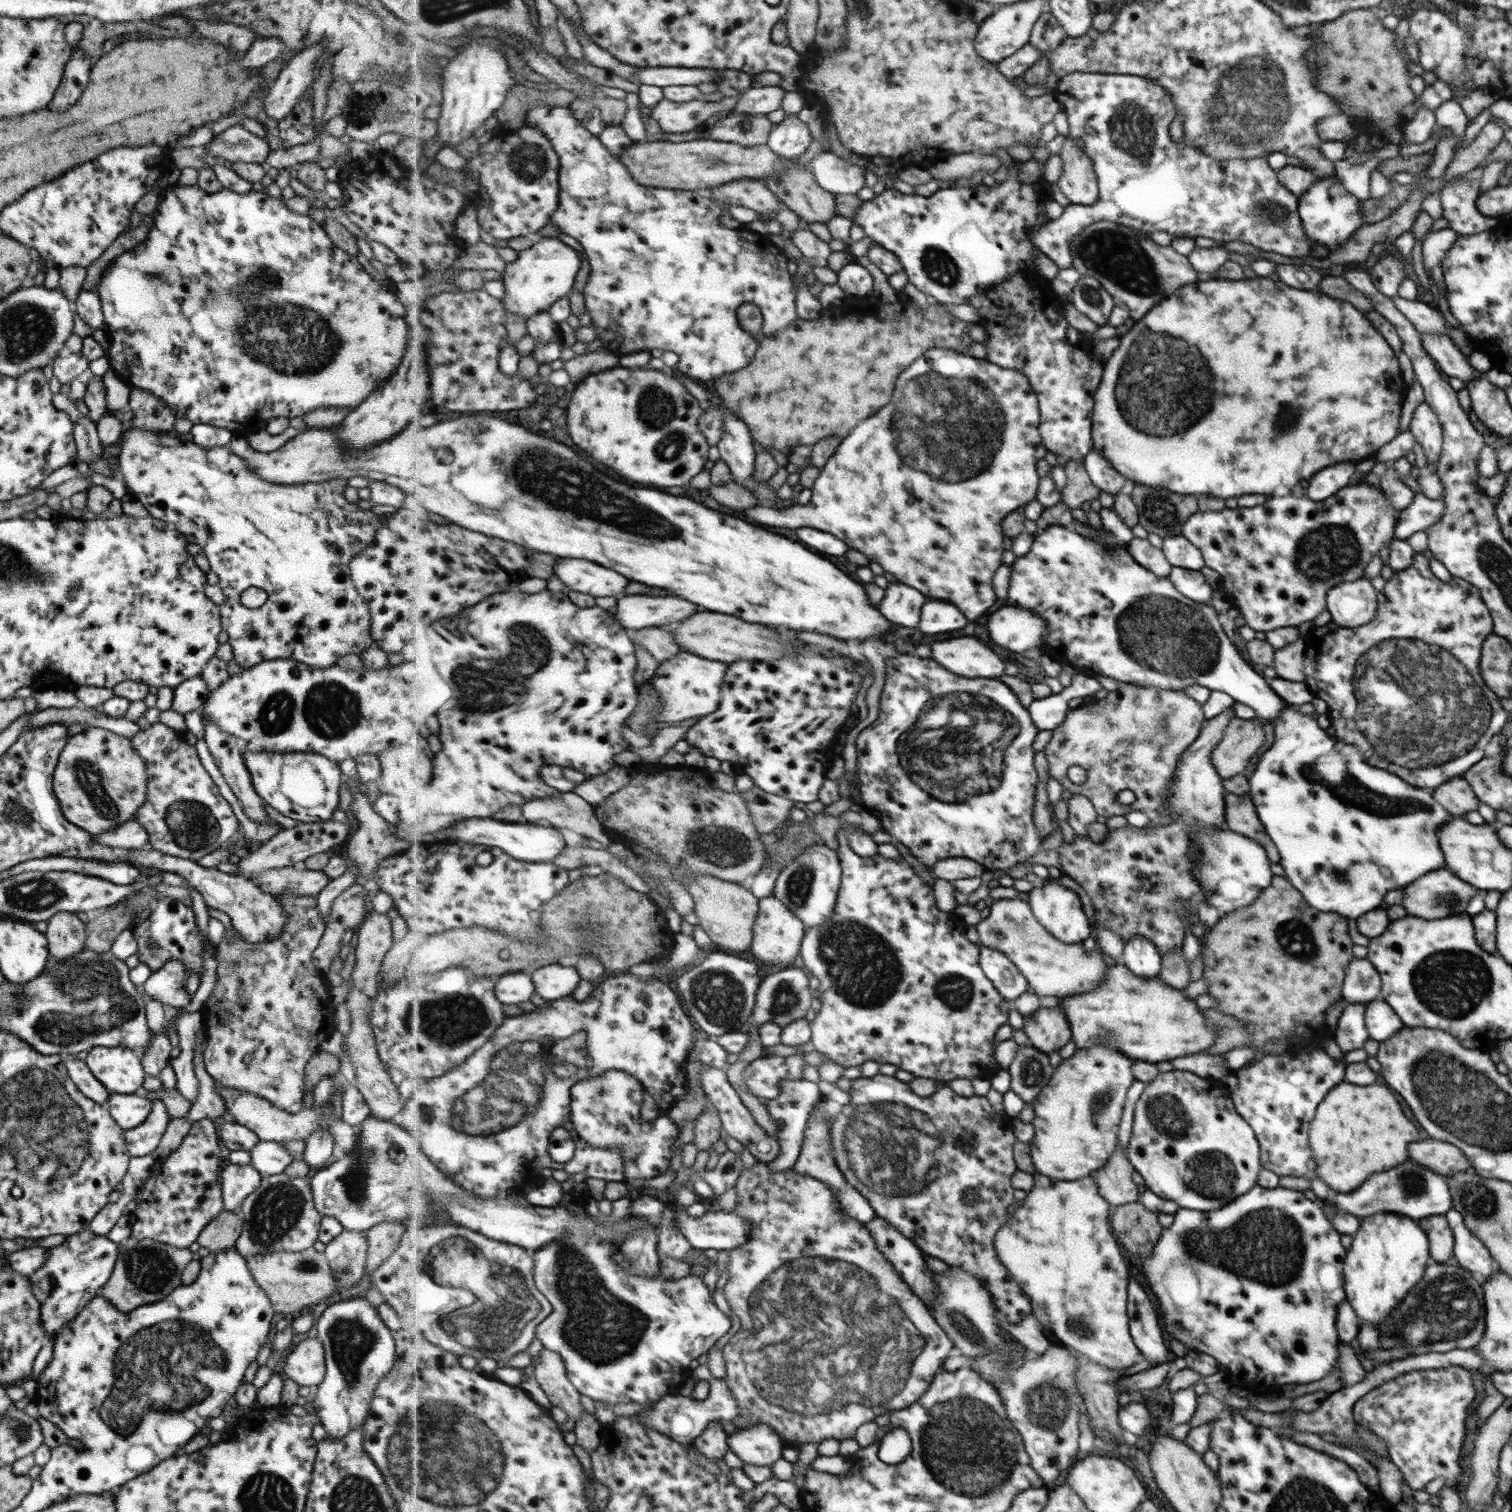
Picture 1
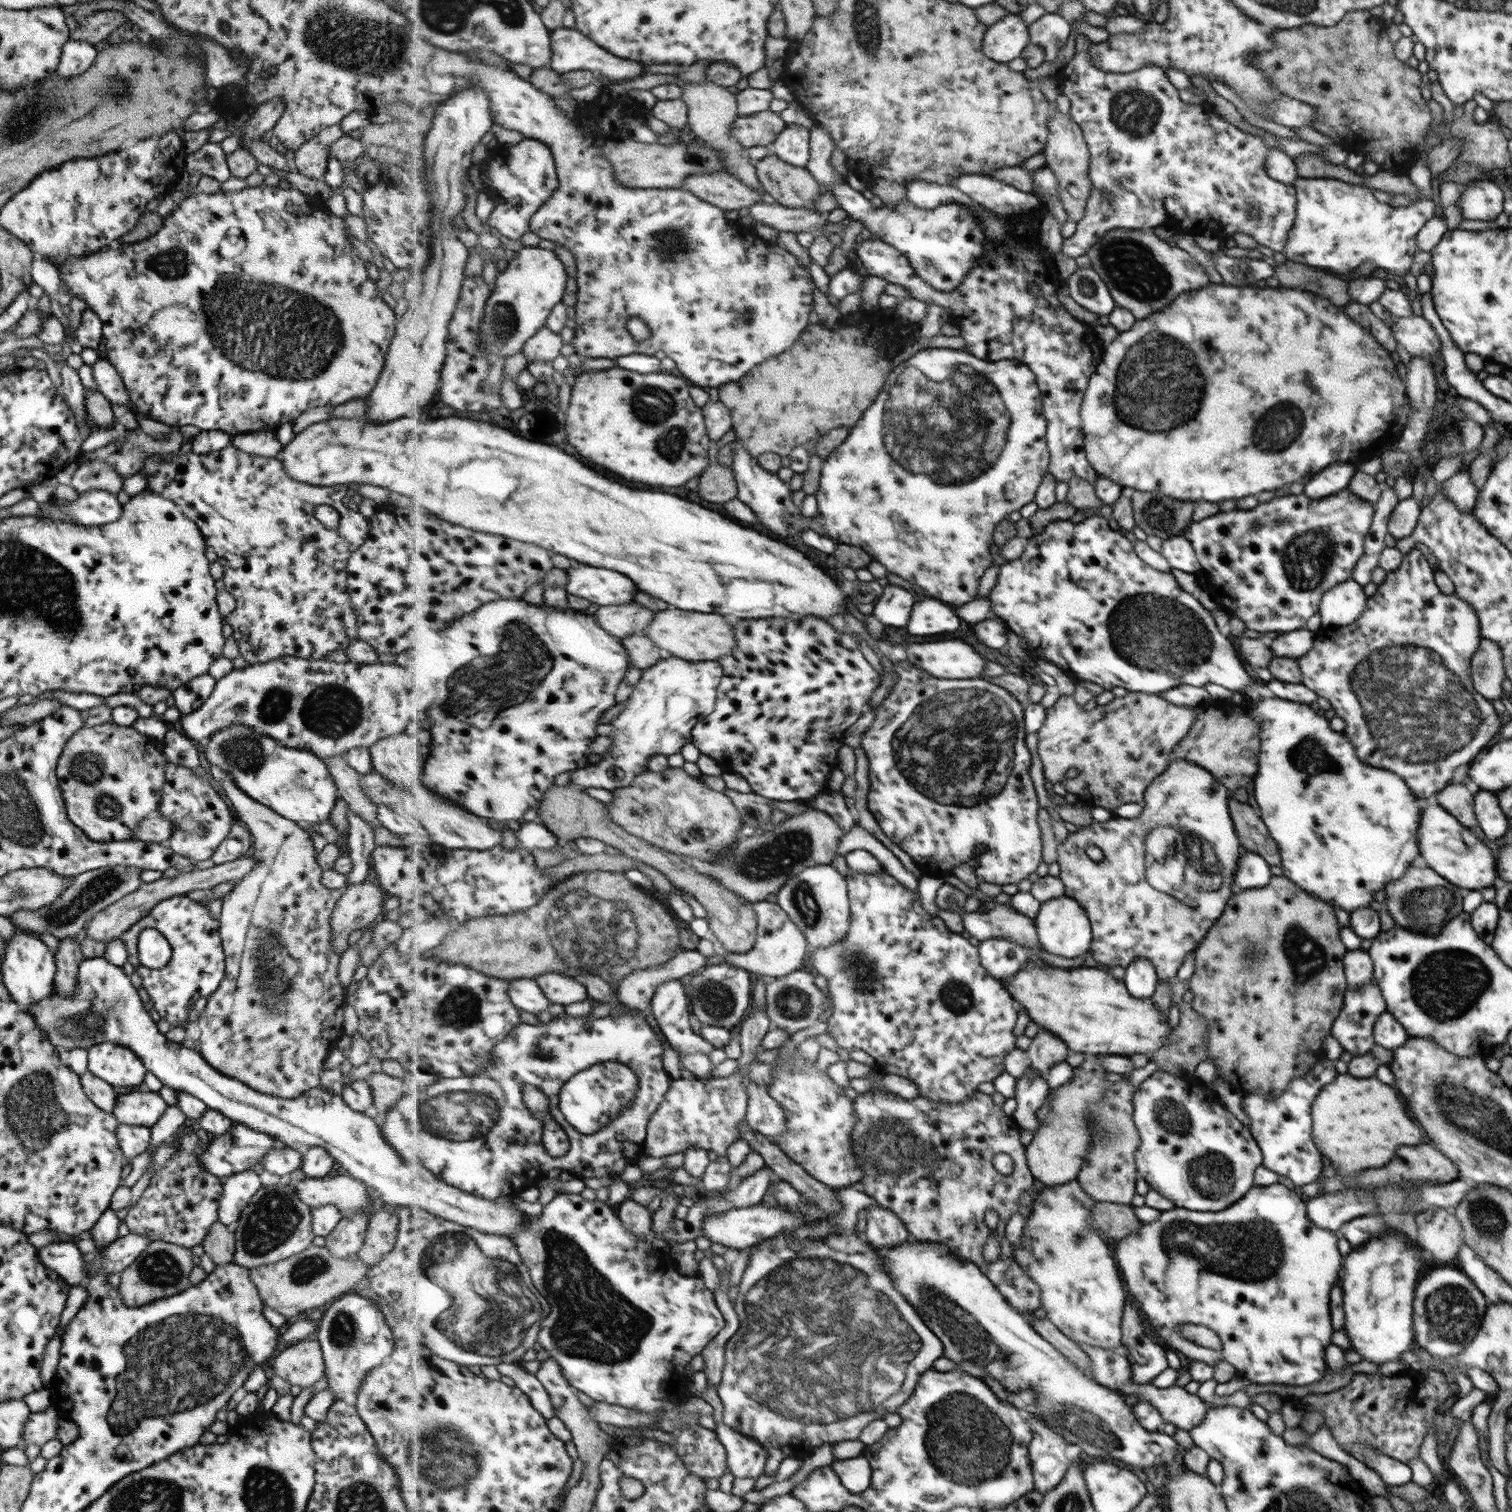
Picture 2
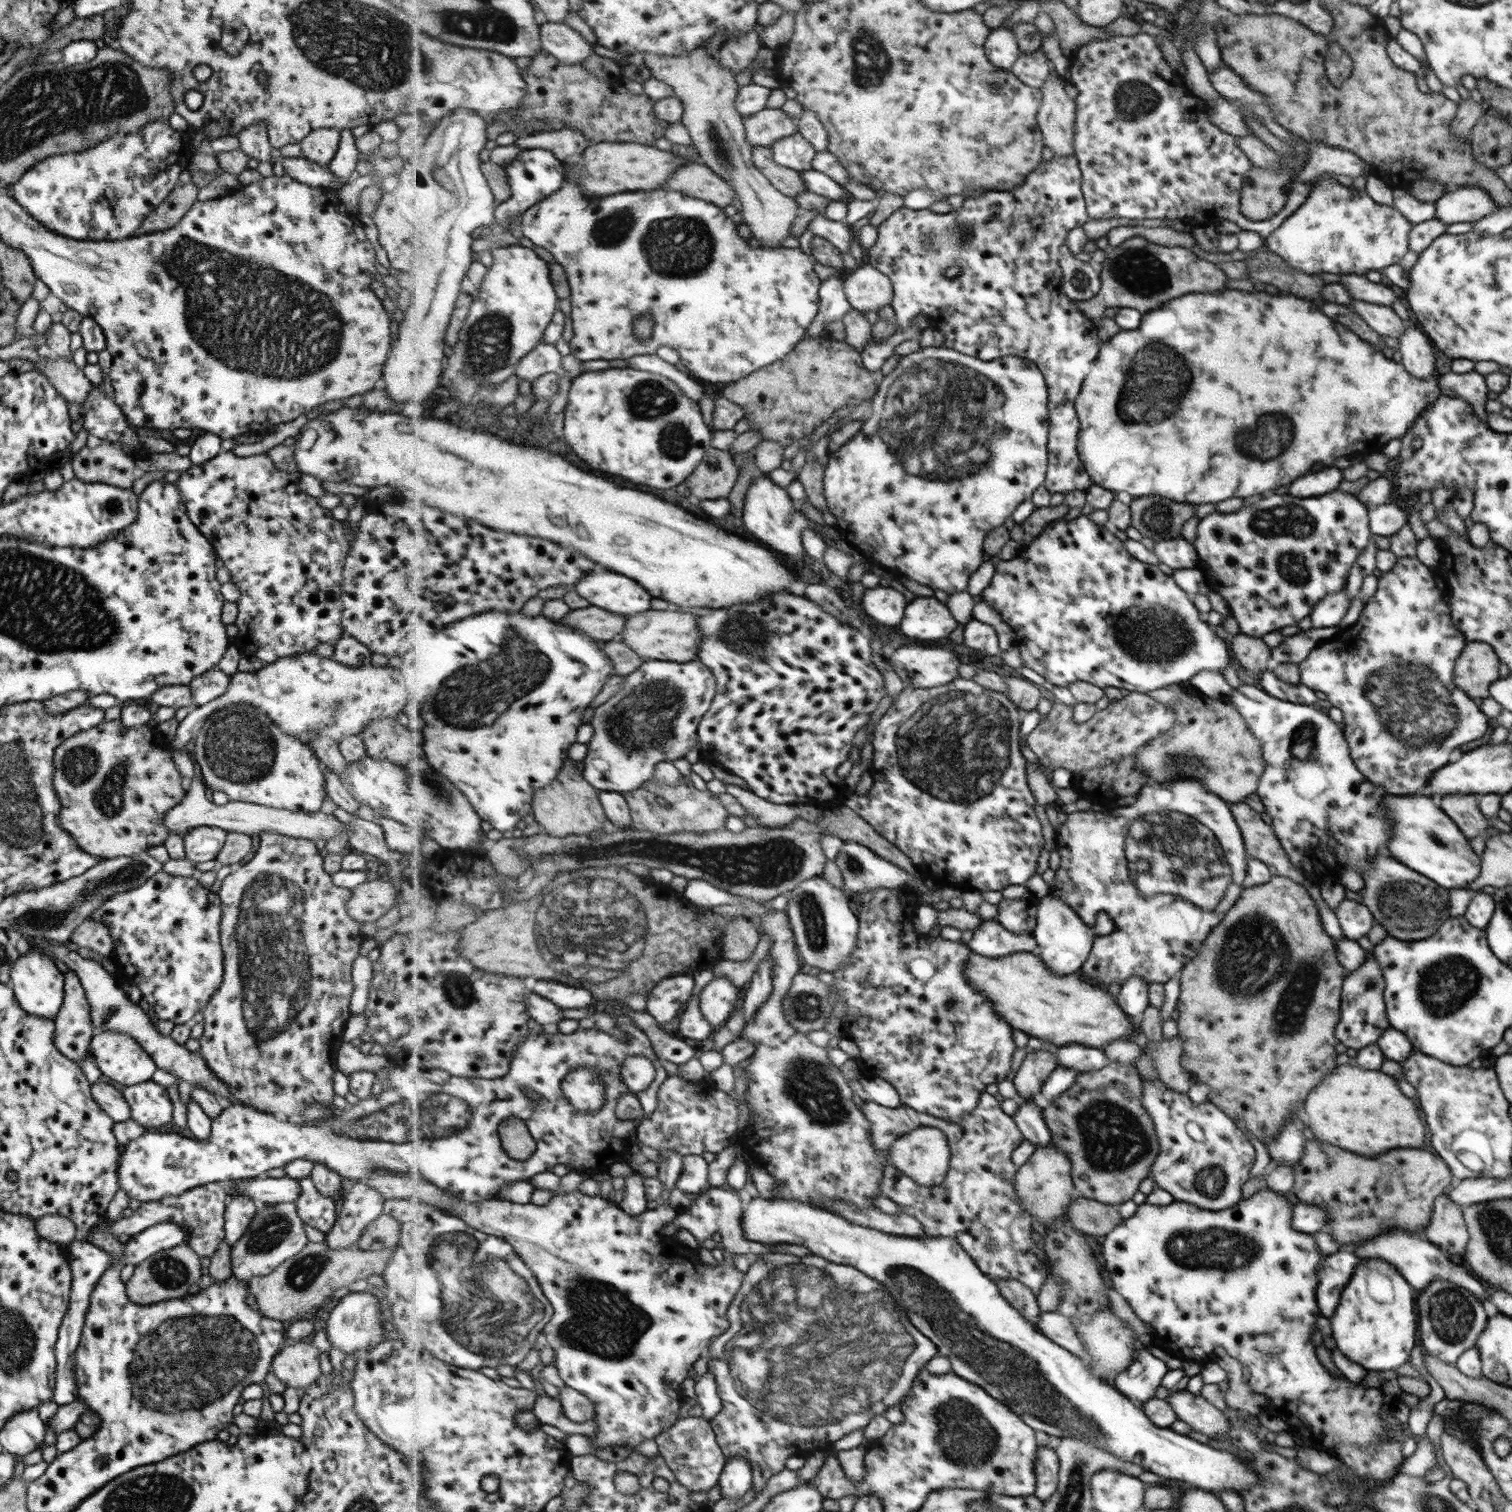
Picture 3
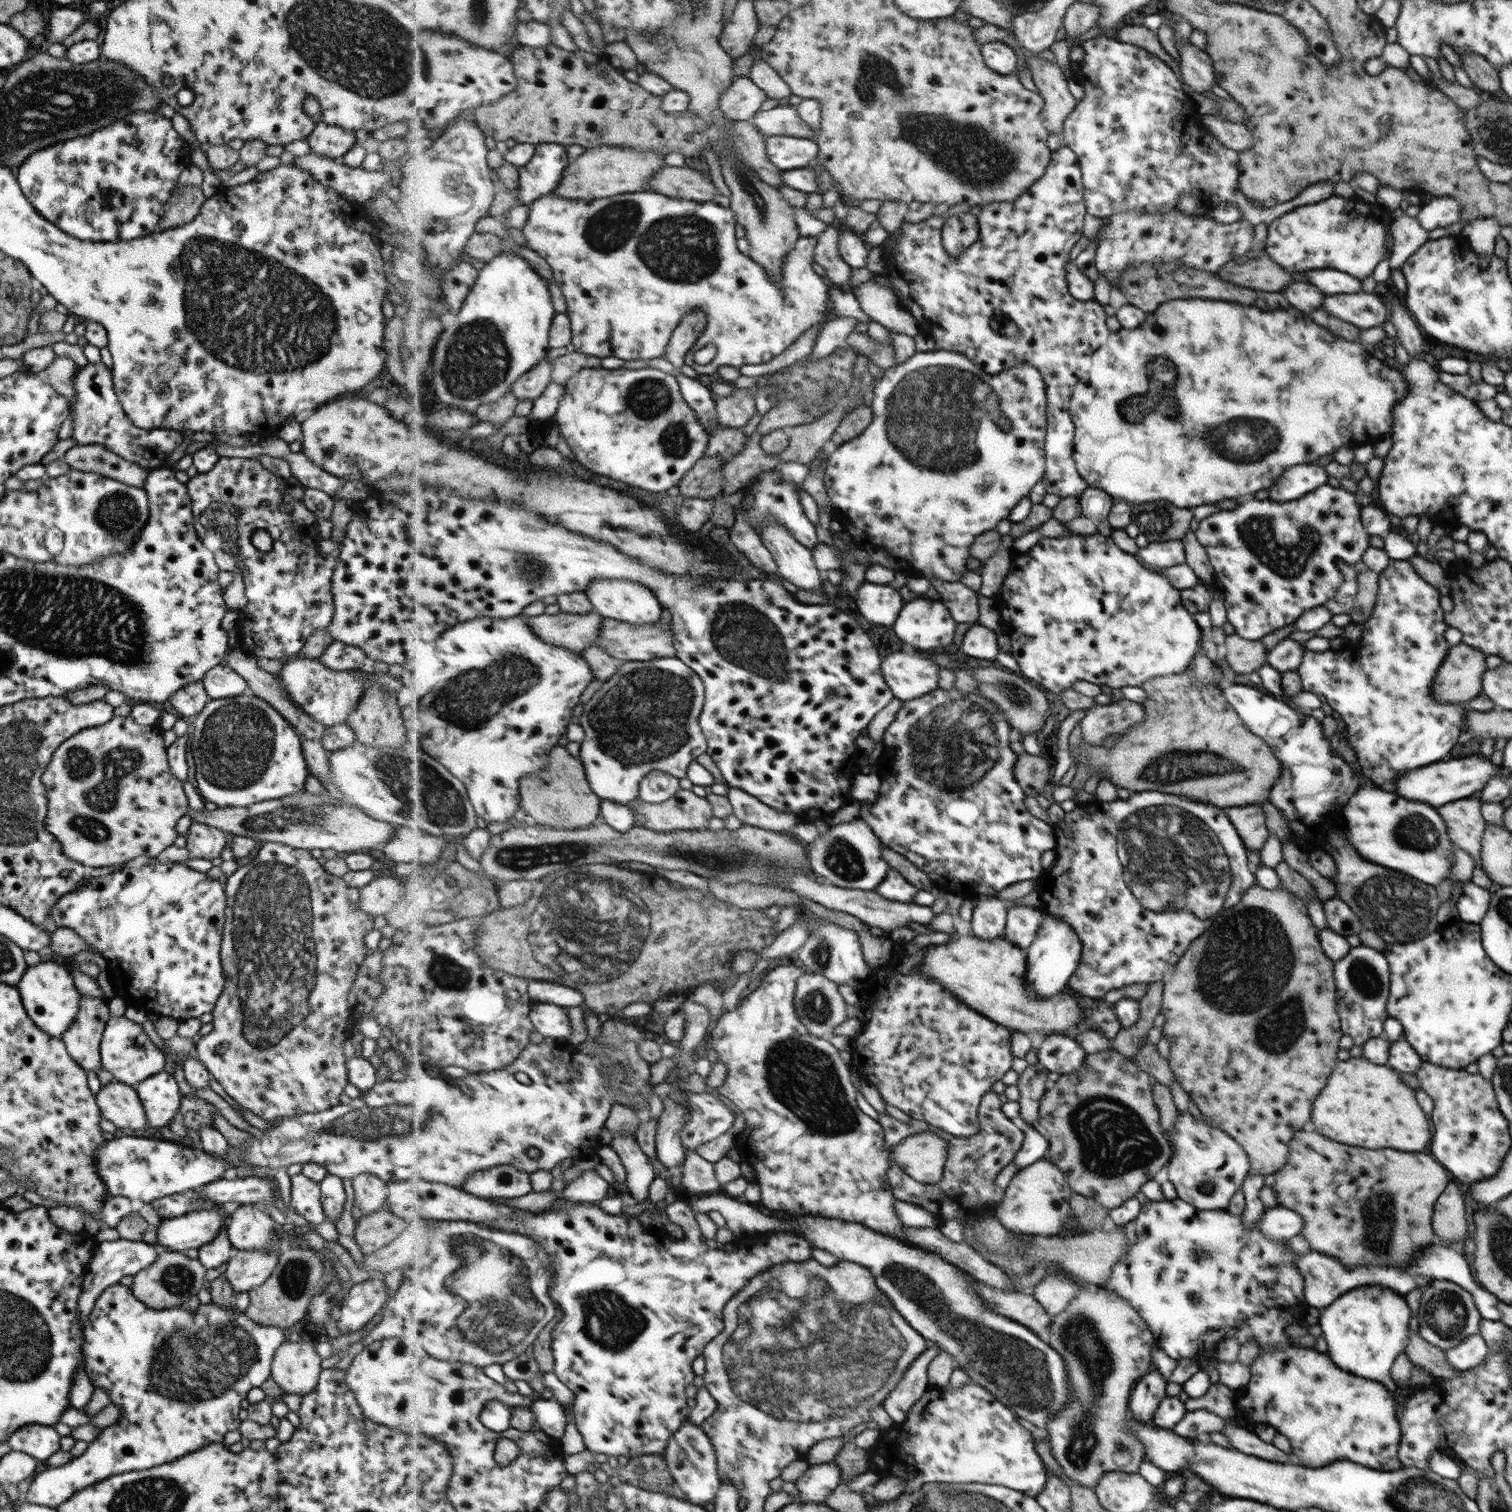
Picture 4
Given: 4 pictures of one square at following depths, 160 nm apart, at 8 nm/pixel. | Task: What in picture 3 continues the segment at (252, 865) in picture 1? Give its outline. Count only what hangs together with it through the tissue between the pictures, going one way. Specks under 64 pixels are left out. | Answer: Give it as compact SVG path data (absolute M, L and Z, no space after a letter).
M85 919L71 933L67 942L73 942L78 947L87 947L97 957L107 957L112 952L112 940L107 925L103 921Z

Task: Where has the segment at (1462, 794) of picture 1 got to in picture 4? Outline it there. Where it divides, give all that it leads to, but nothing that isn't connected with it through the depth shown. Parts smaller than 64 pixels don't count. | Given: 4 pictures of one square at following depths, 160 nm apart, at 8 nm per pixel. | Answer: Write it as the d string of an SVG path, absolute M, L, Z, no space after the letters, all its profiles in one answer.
M1469 796L1437 808L1453 845L1471 855L1477 867L1480 866L1480 840L1486 825L1480 803L1476 796Z

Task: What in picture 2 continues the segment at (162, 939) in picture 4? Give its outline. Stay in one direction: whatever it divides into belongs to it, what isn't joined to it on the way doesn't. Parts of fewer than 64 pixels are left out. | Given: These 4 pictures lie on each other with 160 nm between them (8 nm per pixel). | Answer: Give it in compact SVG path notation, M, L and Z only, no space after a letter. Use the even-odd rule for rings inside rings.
M186 895L173 896L159 901L149 913L132 924L120 938L127 949L127 962L141 977L142 988L146 990L152 1008L171 1026L187 1024L187 1007L197 998L206 998L218 986L224 975L224 959L220 938L217 932L218 920L209 916L208 908L191 901ZM146 928L160 932L171 947L171 956L165 966L150 969L137 962L136 941L138 934Z

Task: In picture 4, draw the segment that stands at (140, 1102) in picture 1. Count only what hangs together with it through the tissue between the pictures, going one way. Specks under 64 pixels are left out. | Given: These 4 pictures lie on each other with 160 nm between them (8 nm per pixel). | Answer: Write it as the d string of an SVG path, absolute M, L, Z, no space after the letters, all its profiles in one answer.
M162 1070L133 1087L143 1107L147 1128L165 1127L175 1117L182 1096L177 1091L177 1083L172 1074Z

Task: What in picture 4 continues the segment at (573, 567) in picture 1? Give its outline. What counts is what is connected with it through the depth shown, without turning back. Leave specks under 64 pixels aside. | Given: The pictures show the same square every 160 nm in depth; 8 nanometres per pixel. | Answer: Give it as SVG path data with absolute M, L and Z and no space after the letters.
M599 580L590 584L586 593L601 616L623 621L625 624L633 624L633 626L657 624L663 612L658 596L644 584L633 582L633 580Z

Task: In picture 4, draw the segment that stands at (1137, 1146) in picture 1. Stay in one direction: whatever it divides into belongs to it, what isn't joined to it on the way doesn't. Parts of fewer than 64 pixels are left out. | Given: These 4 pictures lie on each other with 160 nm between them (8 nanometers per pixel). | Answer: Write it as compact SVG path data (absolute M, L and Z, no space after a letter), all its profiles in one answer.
M1178 1112L1169 1141L1174 1151L1167 1166L1167 1181L1174 1186L1176 1197L1208 1211L1225 1210L1229 1199L1245 1182L1250 1160L1231 1136L1215 1126L1209 1126L1203 1118L1193 1118L1189 1112Z

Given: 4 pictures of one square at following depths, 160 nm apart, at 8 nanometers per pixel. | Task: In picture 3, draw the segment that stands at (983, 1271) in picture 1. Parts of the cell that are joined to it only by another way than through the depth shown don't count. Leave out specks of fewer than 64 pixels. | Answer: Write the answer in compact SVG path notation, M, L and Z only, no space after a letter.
M985 1091L975 1112L961 1119L959 1124L917 1112L905 1105L887 1108L875 1101L864 1101L862 1108L871 1122L873 1146L880 1152L888 1152L897 1140L920 1127L940 1129L951 1147L950 1170L939 1186L920 1185L899 1168L889 1165L880 1184L880 1194L896 1202L903 1213L920 1220L927 1235L957 1239L990 1277L1015 1280L1039 1294L1049 1272L1045 1261L1033 1252L1036 1247L1031 1236L1033 1218L1020 1203L1016 1189L1018 1168L1011 1162L1013 1150L1023 1144L1026 1137L1014 1118L1001 1110L1001 1102Z

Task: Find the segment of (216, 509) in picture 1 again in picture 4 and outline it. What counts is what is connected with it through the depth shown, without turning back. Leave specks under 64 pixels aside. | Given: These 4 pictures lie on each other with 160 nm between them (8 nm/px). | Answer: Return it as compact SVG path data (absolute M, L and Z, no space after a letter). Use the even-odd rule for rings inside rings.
M218 457L213 468L207 472L190 472L190 478L185 483L190 500L190 511L194 520L202 519L202 511L214 505L225 509L229 504L240 508L236 514L227 515L237 537L232 544L235 552L236 568L241 572L246 596L245 607L239 610L240 619L234 626L237 633L238 655L246 658L267 658L279 660L281 658L294 658L305 640L315 631L323 631L329 627L334 613L331 577L336 558L331 555L319 553L319 530L317 529L321 518L305 509L302 502L296 501L287 490L288 482L267 471L257 457L237 458ZM261 528L272 540L271 549L262 553L251 545L251 533Z

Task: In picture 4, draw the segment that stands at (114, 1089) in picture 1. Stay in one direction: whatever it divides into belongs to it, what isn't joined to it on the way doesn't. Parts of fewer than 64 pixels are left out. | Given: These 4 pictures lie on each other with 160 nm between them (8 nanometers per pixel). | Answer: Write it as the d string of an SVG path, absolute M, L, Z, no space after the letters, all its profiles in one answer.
M111 1016L105 1023L101 1040L99 1041L100 1066L112 1074L116 1082L134 1086L141 1080L161 1072L164 1057L161 1051L149 1041L141 1025L128 1020L124 1016Z

